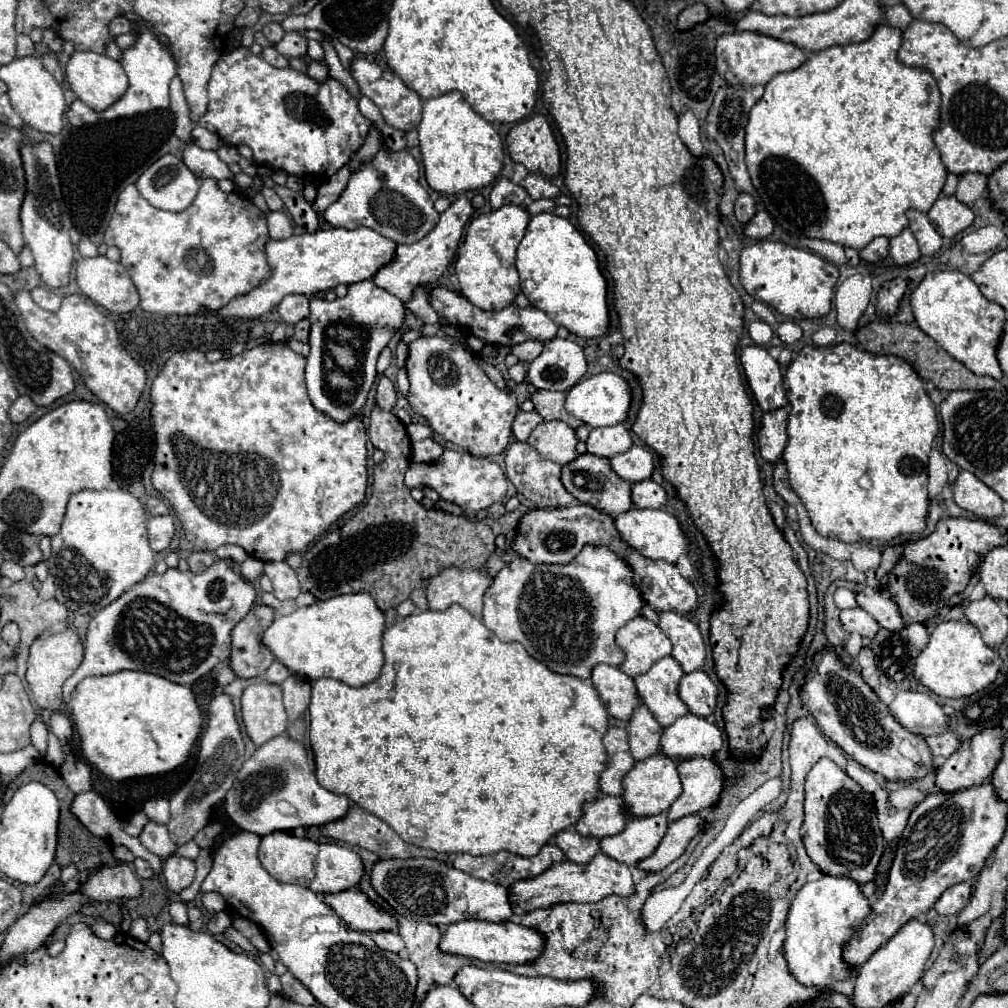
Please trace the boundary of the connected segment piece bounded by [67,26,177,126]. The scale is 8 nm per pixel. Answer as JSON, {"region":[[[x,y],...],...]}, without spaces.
{"region":[[[137,26],[135,30],[137,34],[137,44],[129,50],[123,52],[123,68],[129,76],[129,88],[123,94],[121,100],[117,100],[109,110],[97,114],[93,112],[89,106],[85,106],[81,100],[75,100],[67,112],[67,118],[73,126],[83,126],[83,124],[93,124],[97,120],[115,120],[119,116],[135,116],[135,114],[143,114],[149,110],[157,110],[157,108],[167,108],[169,106],[169,82],[171,78],[177,74],[177,66],[173,56],[161,46],[161,42],[157,40],[157,36],[145,28],[145,26]]]}

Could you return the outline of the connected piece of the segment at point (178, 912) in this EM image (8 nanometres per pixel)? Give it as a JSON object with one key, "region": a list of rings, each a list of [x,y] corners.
{"region":[[[175,901],[169,905],[169,913],[172,921],[183,926],[189,924],[189,918],[187,918],[187,904],[182,901]]]}

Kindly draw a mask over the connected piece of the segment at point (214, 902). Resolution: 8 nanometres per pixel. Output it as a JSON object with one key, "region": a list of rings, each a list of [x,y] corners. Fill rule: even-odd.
{"region":[[[205,892],[201,900],[203,900],[203,906],[205,906],[205,910],[207,910],[209,914],[215,914],[215,912],[225,910],[225,900],[223,900],[223,896],[217,894],[217,892]]]}

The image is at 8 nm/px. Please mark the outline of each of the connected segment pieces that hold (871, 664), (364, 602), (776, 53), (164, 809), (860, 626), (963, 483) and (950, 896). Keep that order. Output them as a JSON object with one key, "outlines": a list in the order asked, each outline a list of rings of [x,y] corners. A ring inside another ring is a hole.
{"outlines":[[[[863,646],[859,656],[857,656],[857,662],[861,666],[861,676],[863,680],[873,688],[877,690],[879,688],[879,670],[877,670],[877,664],[875,664],[875,658],[873,658],[873,652],[869,646]]],[[[367,592],[319,600],[313,606],[297,608],[289,616],[279,616],[265,630],[263,644],[293,674],[305,680],[335,678],[349,686],[365,686],[379,678],[383,668],[381,638],[385,614]]],[[[725,32],[717,38],[715,58],[717,58],[717,72],[731,84],[743,84],[743,86],[755,86],[755,84],[767,84],[775,74],[789,72],[799,68],[807,60],[807,52],[791,42],[777,40],[773,36],[765,36],[759,32]]],[[[155,798],[155,800],[149,800],[145,806],[143,806],[143,812],[147,814],[149,820],[157,822],[157,824],[167,824],[169,820],[169,802],[165,798]]],[[[861,608],[841,610],[839,620],[841,620],[841,626],[845,632],[859,632],[863,638],[873,638],[879,630],[877,620],[873,620],[873,616],[869,616]]],[[[961,470],[953,482],[953,498],[961,508],[983,520],[993,520],[1003,514],[1001,496],[967,470]]],[[[969,882],[955,884],[955,886],[947,888],[943,892],[943,896],[935,902],[935,910],[943,916],[959,914],[961,908],[965,908],[965,904],[969,904],[969,898],[971,898],[971,884]]]]}

